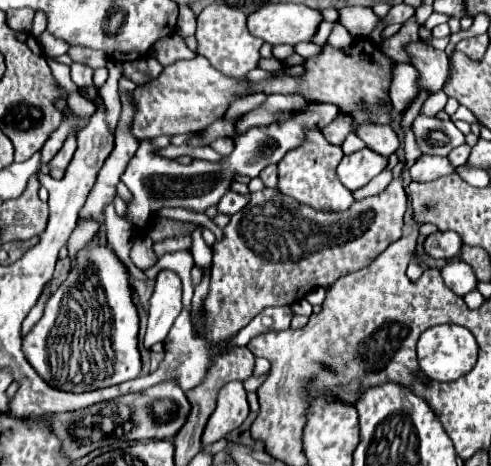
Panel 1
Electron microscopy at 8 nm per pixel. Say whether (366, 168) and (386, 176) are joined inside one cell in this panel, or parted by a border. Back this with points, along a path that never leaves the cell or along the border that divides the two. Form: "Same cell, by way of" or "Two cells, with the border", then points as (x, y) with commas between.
Two cells, with the border (353, 193), (362, 188), (362, 186), (366, 186), (370, 180), (373, 180), (380, 172), (387, 168)

